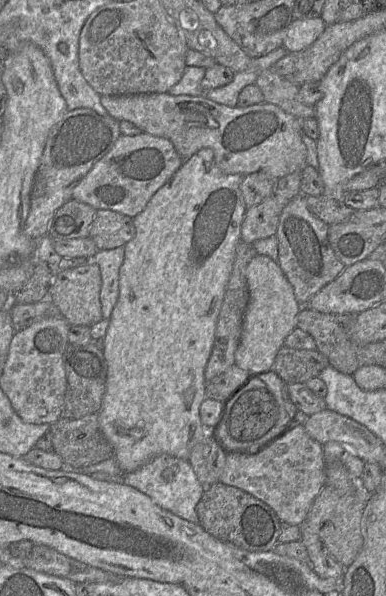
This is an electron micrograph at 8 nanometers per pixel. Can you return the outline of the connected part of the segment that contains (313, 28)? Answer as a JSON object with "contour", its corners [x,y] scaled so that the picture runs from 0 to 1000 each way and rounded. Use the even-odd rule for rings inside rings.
{"contour":[[[832,29],[759,34],[736,60],[733,79],[749,87],[782,87],[839,54],[845,44]]]}

